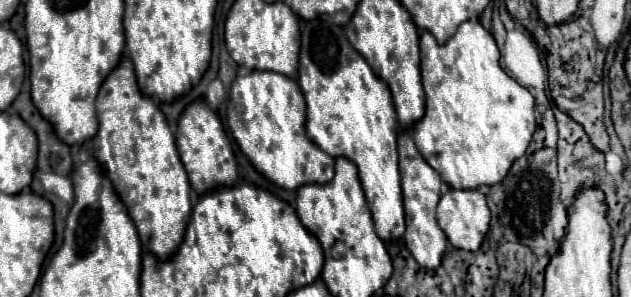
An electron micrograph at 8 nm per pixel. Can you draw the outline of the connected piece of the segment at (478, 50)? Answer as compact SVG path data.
M477 18L463 22L443 46L439 46L429 32L421 32L419 46L427 112L411 130L417 150L425 162L441 174L441 180L455 190L475 190L479 186L499 184L507 176L511 164L525 154L533 138L537 122L531 92L505 74L499 64L499 48Z

